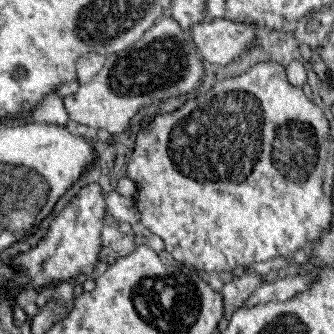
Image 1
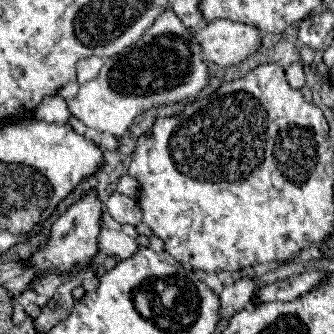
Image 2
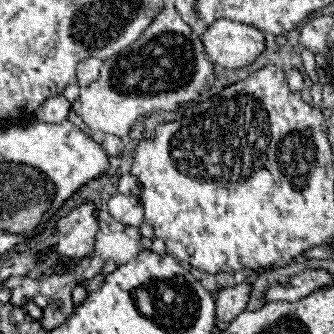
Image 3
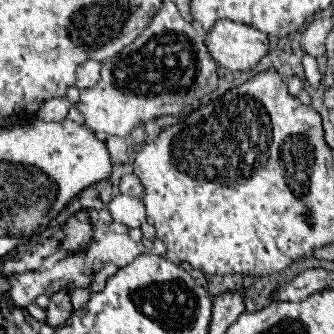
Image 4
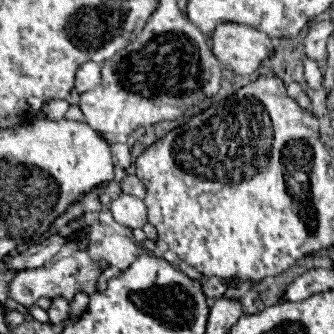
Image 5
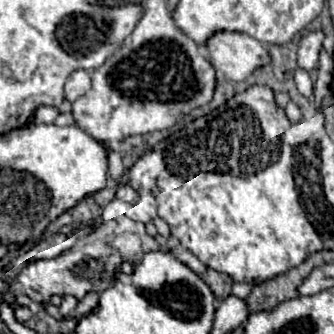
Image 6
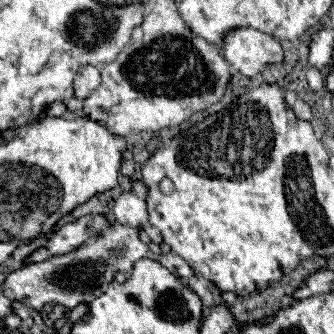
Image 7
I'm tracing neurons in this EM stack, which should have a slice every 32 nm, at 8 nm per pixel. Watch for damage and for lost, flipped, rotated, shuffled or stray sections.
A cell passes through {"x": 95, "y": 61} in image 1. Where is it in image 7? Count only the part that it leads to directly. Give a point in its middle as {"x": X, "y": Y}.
{"x": 88, "y": 80}

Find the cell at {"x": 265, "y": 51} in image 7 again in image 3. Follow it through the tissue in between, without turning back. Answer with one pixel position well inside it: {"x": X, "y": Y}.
{"x": 233, "y": 45}

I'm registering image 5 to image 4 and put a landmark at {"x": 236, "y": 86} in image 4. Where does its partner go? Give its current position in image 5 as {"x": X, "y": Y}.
{"x": 236, "y": 86}

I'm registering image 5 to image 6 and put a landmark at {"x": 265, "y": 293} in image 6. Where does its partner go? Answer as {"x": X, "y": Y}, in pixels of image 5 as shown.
{"x": 255, "y": 299}

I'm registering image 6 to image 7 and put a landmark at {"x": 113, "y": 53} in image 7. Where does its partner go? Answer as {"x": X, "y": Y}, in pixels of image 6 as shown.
{"x": 103, "y": 59}

